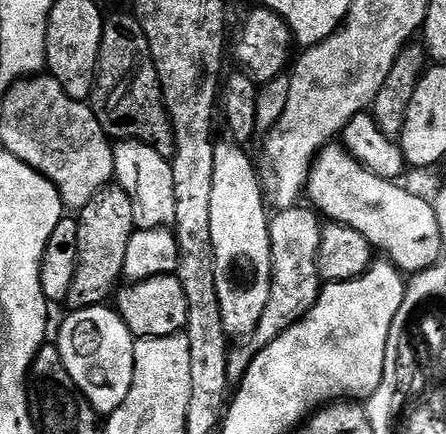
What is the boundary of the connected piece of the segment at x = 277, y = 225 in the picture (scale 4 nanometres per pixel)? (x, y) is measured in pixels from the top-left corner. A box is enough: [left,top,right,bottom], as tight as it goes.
[227,204,323,383]

